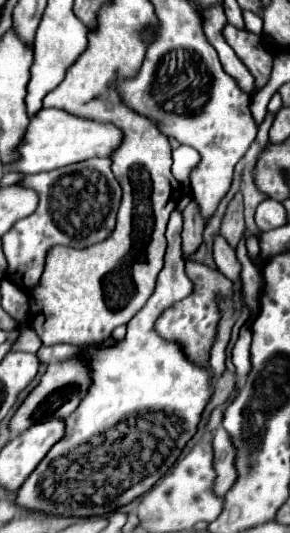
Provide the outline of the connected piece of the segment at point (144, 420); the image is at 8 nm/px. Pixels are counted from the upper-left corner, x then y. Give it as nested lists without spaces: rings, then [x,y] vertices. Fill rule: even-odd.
[[[176,209],[168,221],[166,263],[158,275],[156,289],[146,307],[128,323],[128,333],[120,343],[102,349],[94,345],[52,345],[38,349],[40,363],[49,364],[72,355],[90,359],[87,363],[94,383],[78,411],[66,419],[64,439],[48,451],[18,489],[18,505],[54,515],[106,515],[146,493],[170,471],[186,443],[194,437],[202,411],[214,391],[212,371],[210,367],[192,363],[178,343],[162,339],[154,329],[156,319],[194,289],[184,273],[180,233],[182,211]],[[116,427],[124,431],[118,433]]]

